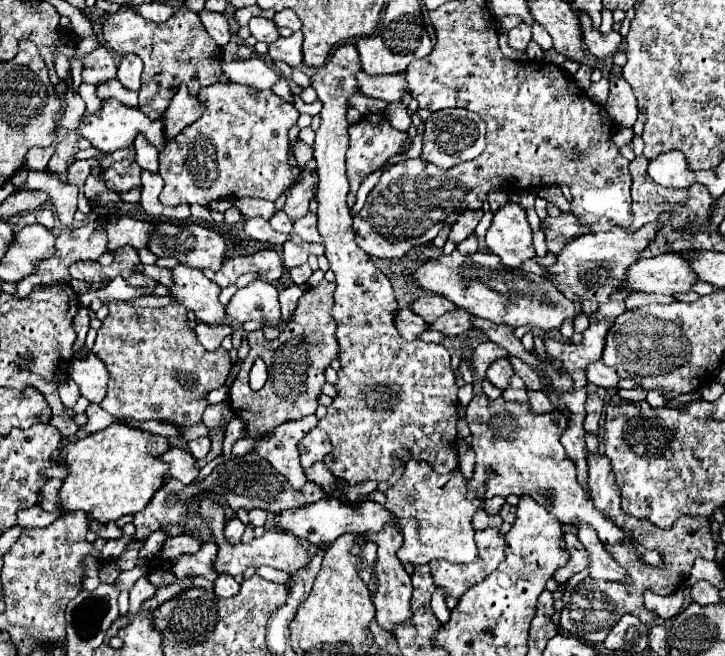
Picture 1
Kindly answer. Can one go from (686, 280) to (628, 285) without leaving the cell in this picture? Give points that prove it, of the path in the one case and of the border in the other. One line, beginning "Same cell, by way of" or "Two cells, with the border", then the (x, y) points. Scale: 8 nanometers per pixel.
Same cell, by way of (682, 284)

